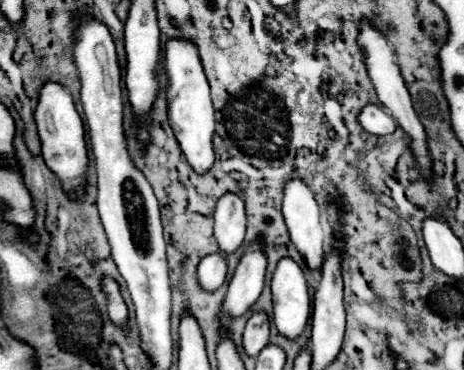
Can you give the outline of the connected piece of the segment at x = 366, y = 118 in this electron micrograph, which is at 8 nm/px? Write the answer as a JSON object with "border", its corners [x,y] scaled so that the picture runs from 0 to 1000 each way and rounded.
{"border":[[[808,281],[782,292],[782,303],[774,308],[774,330],[795,362],[808,362],[808,368],[838,368],[856,346],[856,330],[825,292]]]}

